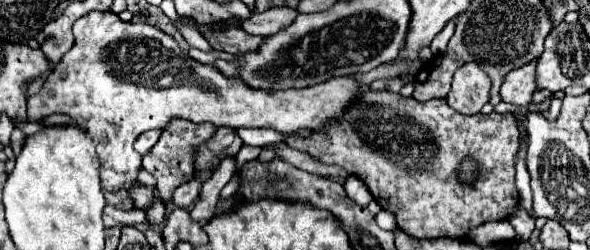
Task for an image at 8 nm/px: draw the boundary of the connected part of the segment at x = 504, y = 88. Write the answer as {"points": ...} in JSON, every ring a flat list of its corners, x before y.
{"points":[[535,62,509,72,501,84,501,100,519,108,529,108,535,92]]}

